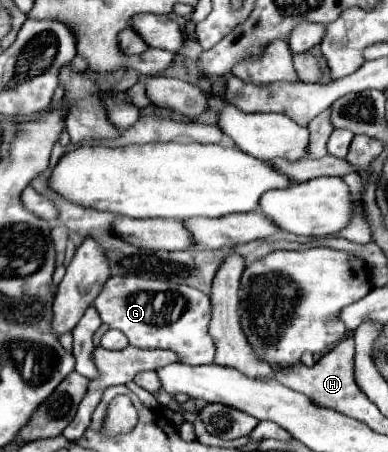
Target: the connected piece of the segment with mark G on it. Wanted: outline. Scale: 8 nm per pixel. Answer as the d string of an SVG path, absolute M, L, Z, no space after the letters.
M111 276L111 282L107 280L101 294L95 298L95 308L103 324L121 330L135 348L169 348L181 356L183 364L213 362L215 348L207 332L211 304L209 296L197 288L139 276Z

